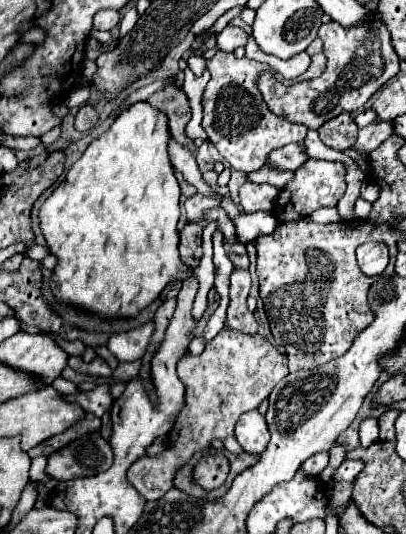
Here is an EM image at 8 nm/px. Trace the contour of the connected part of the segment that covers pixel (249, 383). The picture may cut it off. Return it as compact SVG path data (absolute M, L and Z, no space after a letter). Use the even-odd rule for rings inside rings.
M223 329L219 335L215 335L205 345L201 355L185 355L177 363L177 375L185 385L185 407L169 435L169 445L155 457L135 461L127 473L129 483L147 501L157 501L163 497L173 487L177 469L185 465L195 451L207 449L211 439L225 439L233 435L237 419L245 411L257 409L287 373L287 357L281 355L267 339L231 329Z

